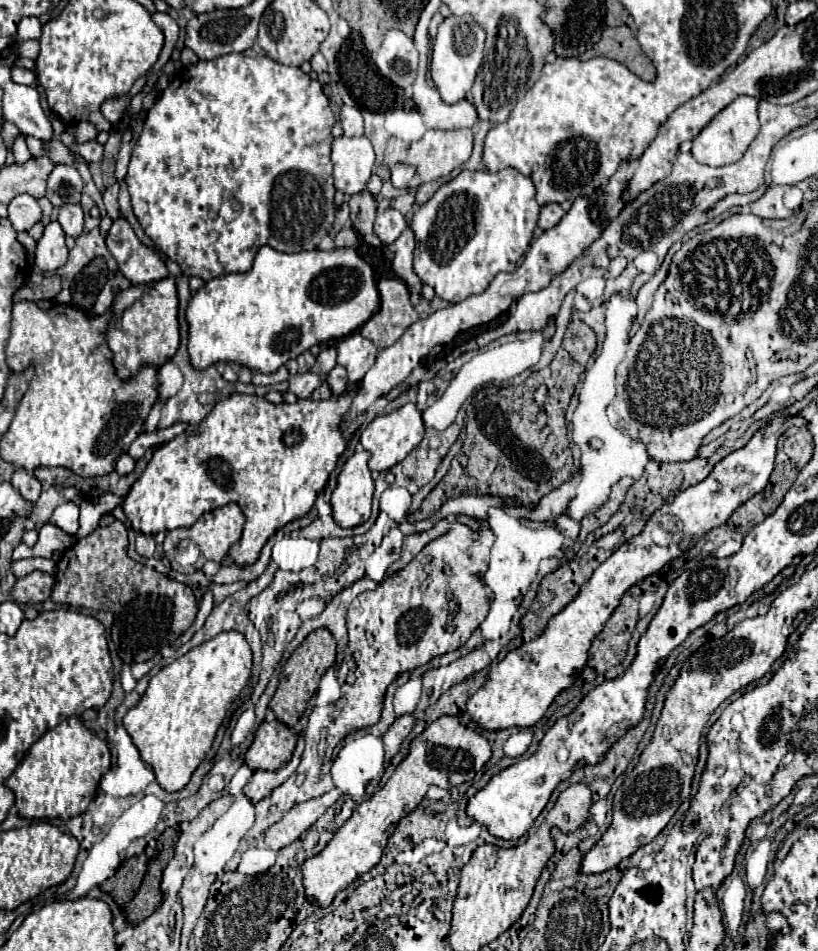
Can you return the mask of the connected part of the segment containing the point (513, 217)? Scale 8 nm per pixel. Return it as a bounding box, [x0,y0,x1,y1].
[410,169,540,303]

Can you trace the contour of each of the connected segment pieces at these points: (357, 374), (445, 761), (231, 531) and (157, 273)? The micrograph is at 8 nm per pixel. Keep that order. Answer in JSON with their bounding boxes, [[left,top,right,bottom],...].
[[336,331,378,387],[302,715,492,907],[164,503,244,573],[106,217,168,283]]

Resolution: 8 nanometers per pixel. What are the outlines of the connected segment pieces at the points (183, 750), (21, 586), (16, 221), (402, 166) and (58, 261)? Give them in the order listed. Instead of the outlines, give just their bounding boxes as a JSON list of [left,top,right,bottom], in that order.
[[124,631,252,793],[12,571,54,603],[8,195,40,231],[390,163,416,189],[36,207,68,271]]

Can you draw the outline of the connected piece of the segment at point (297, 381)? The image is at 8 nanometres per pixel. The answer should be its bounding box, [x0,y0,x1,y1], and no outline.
[290,373,324,399]

